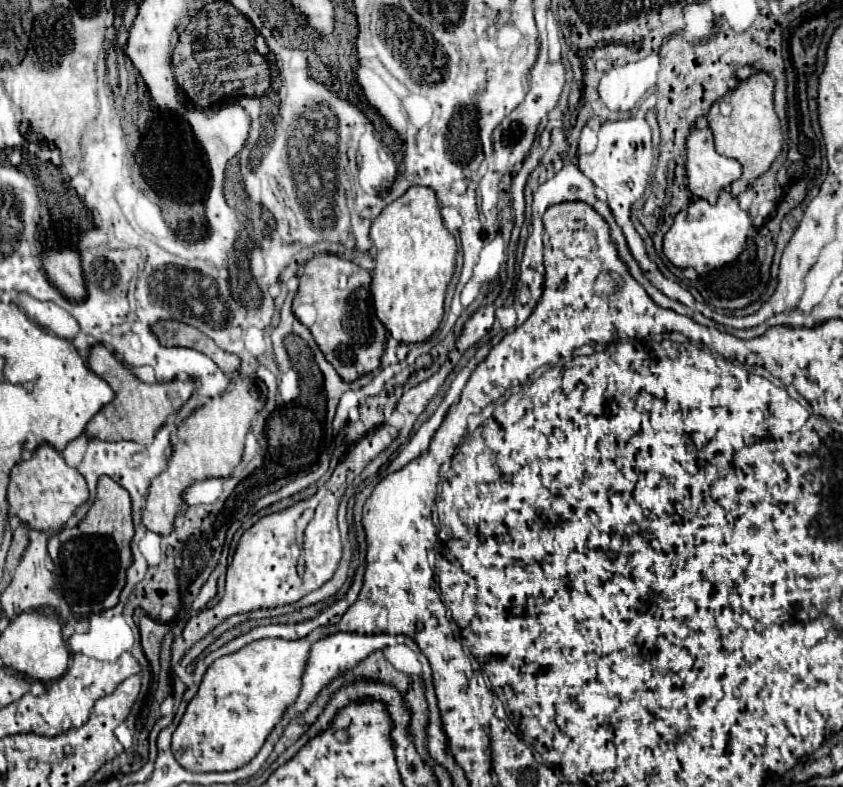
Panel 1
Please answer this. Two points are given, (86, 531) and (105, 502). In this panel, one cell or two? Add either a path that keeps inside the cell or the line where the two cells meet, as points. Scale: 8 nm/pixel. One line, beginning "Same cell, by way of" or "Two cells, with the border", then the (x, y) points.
Same cell, by way of (95, 522)

